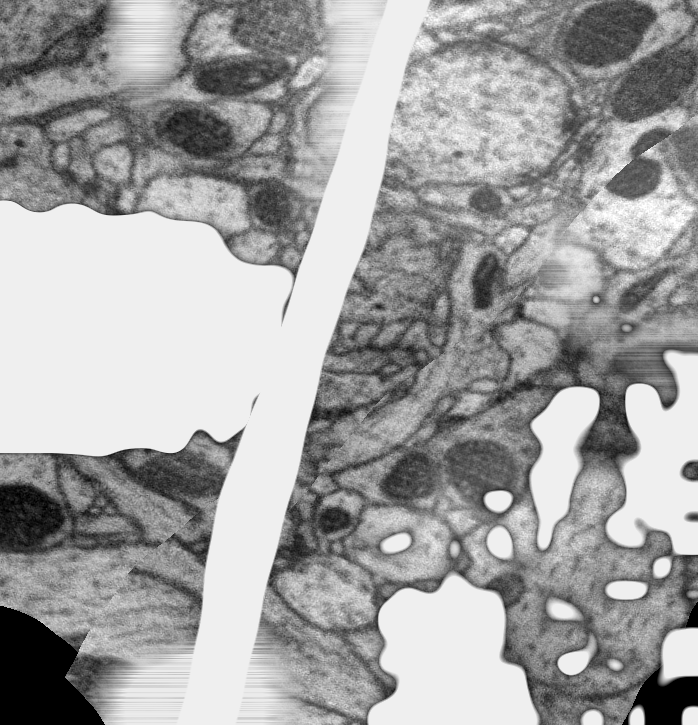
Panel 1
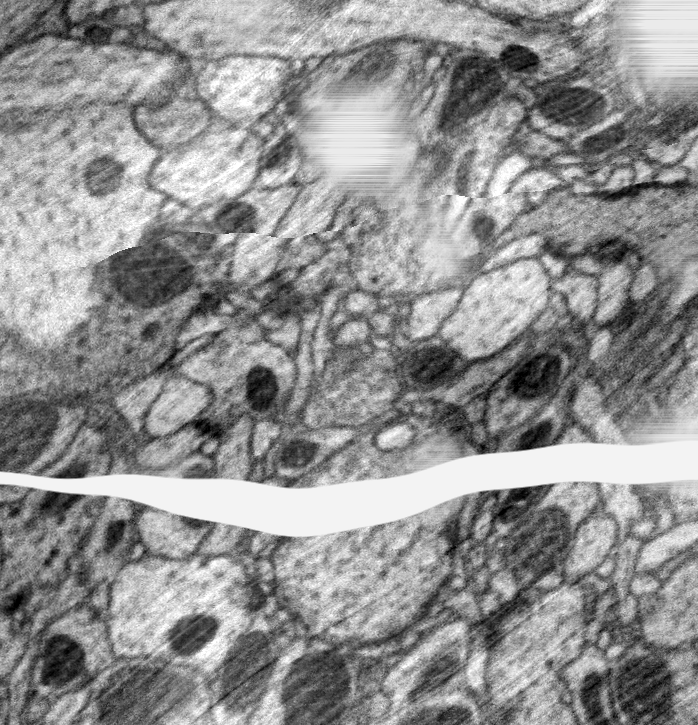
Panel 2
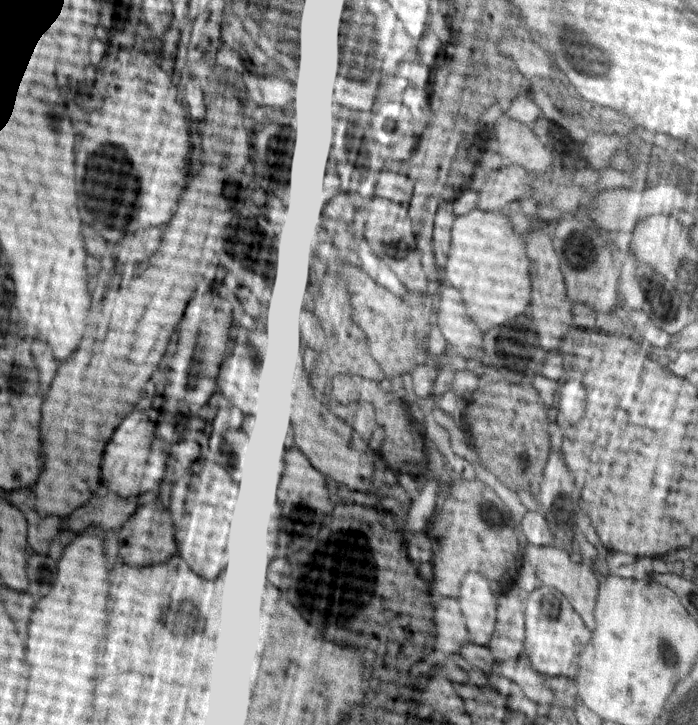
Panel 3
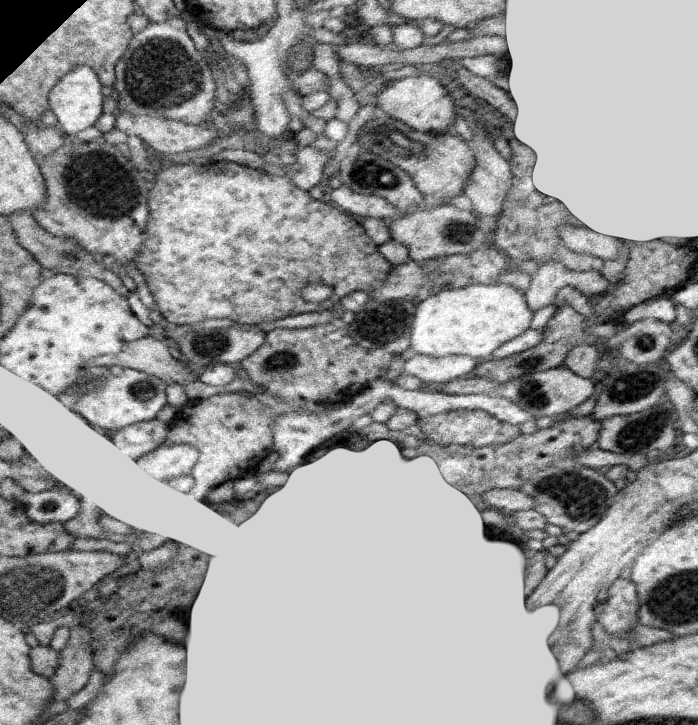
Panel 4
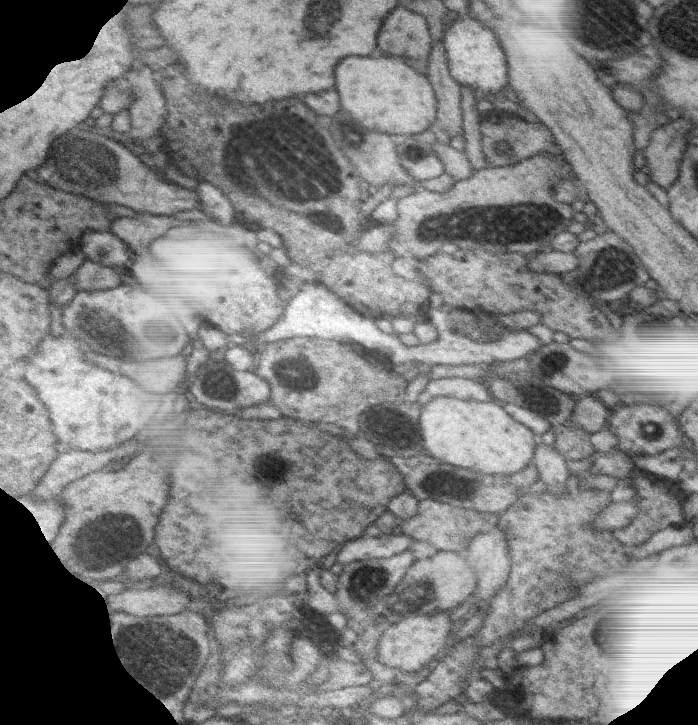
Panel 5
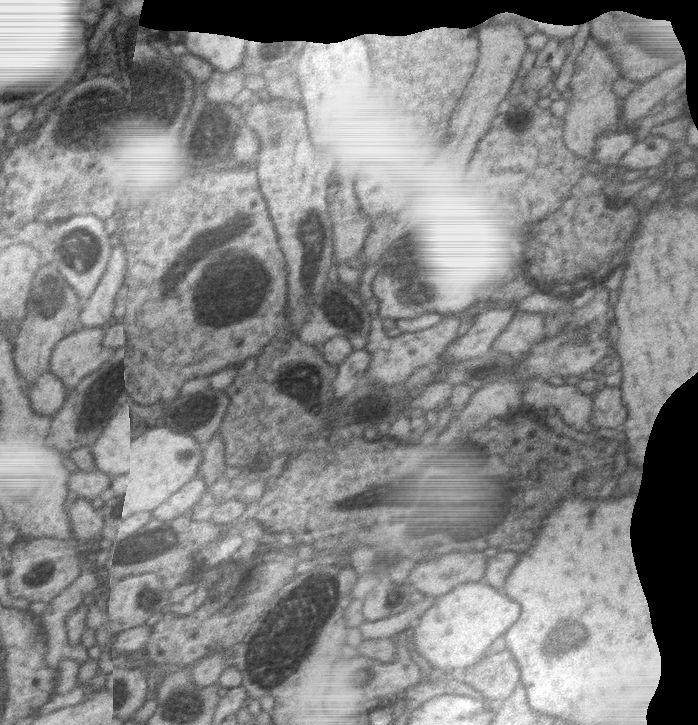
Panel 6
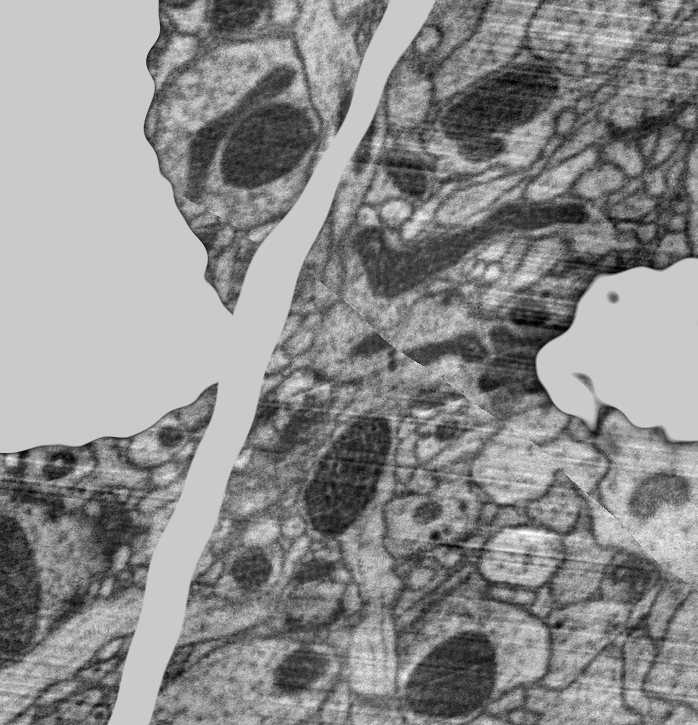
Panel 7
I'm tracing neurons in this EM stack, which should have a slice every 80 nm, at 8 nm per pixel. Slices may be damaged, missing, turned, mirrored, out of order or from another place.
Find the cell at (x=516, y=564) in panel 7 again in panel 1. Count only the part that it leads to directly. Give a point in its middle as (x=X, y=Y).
(x=332, y=591)

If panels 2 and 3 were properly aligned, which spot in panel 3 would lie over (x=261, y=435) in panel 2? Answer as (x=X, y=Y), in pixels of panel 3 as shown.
(x=536, y=530)

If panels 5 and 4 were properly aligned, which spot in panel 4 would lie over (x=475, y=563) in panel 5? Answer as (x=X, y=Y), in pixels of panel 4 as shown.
(x=477, y=194)

